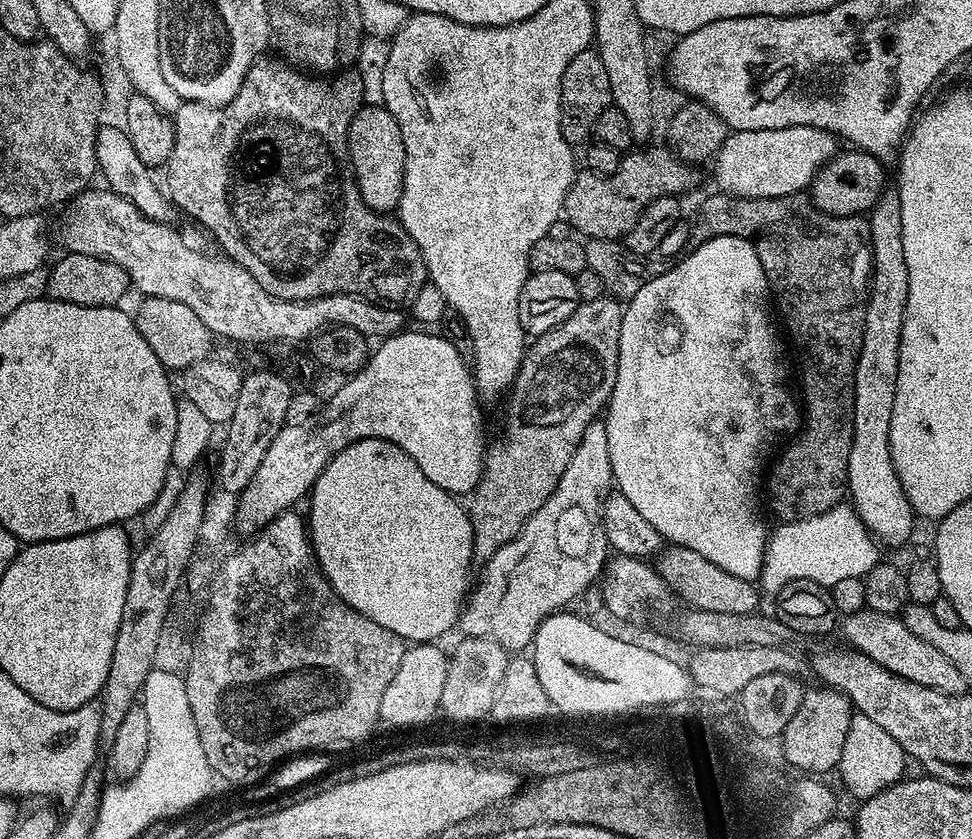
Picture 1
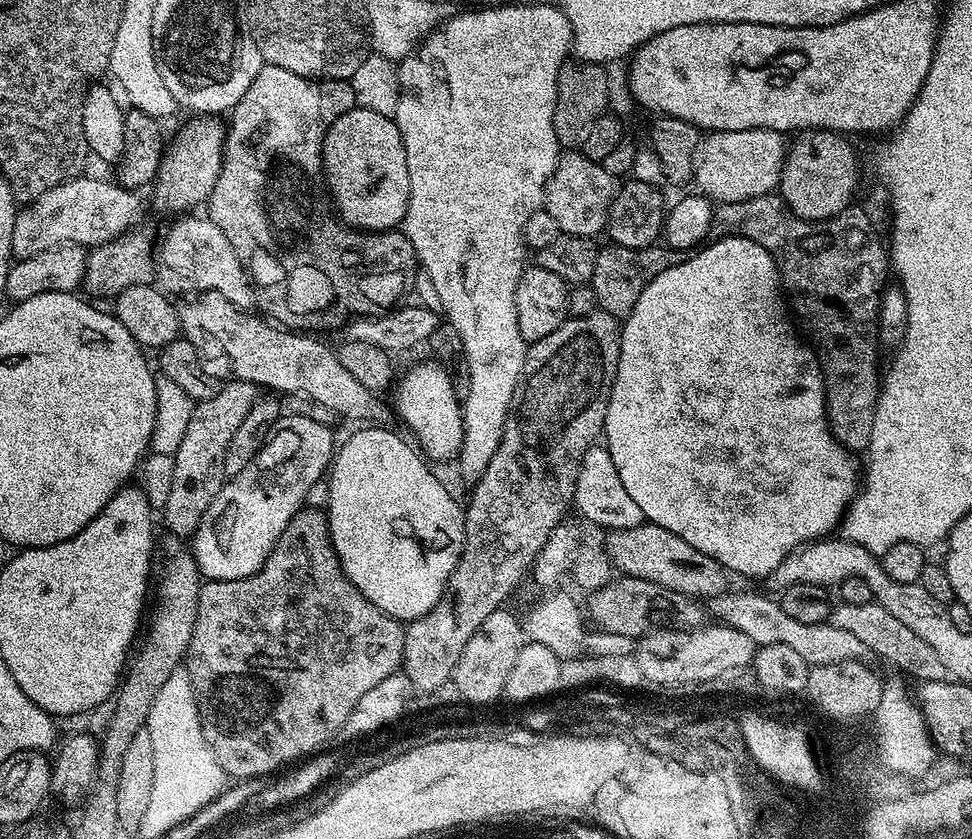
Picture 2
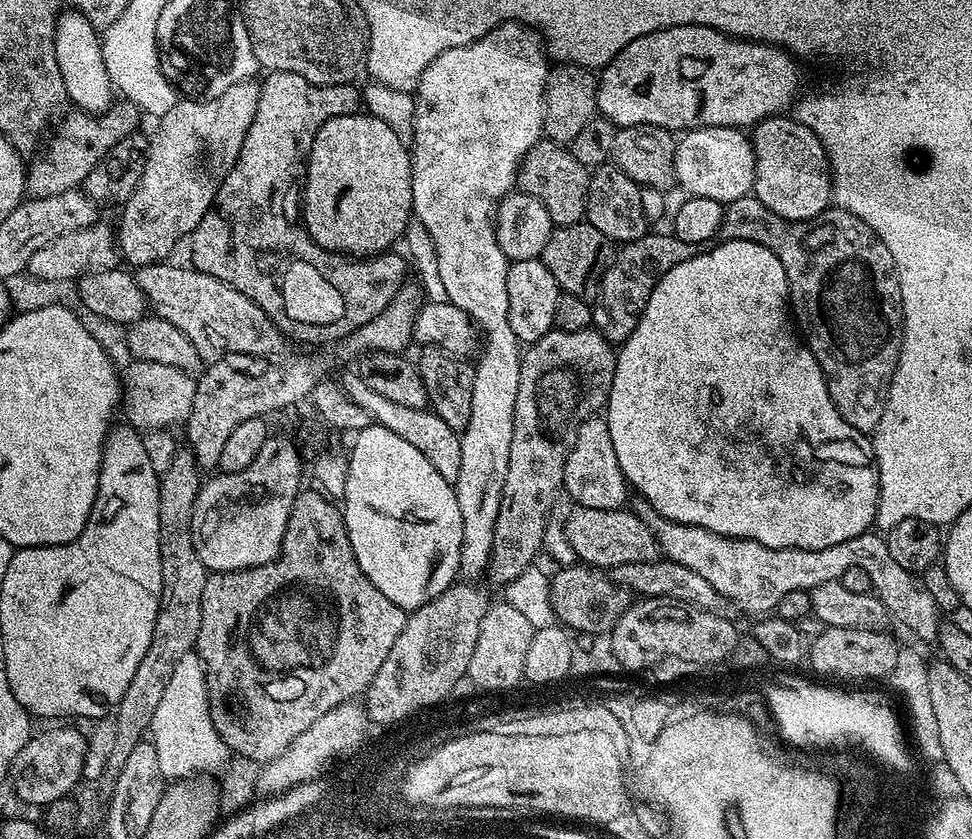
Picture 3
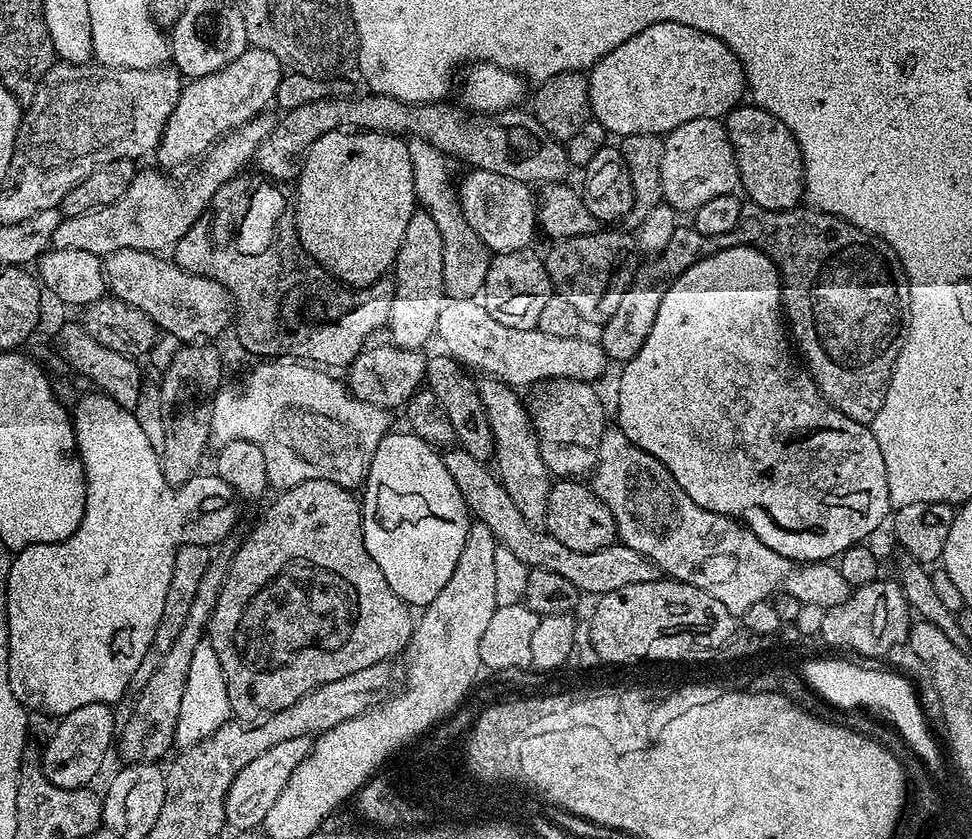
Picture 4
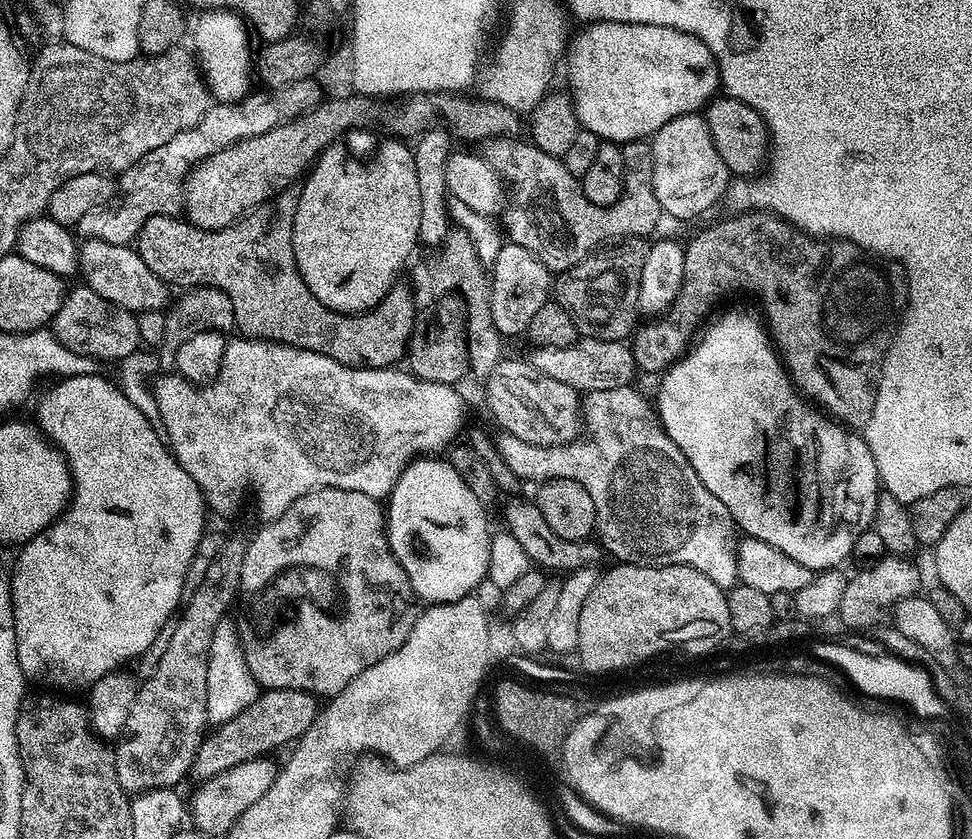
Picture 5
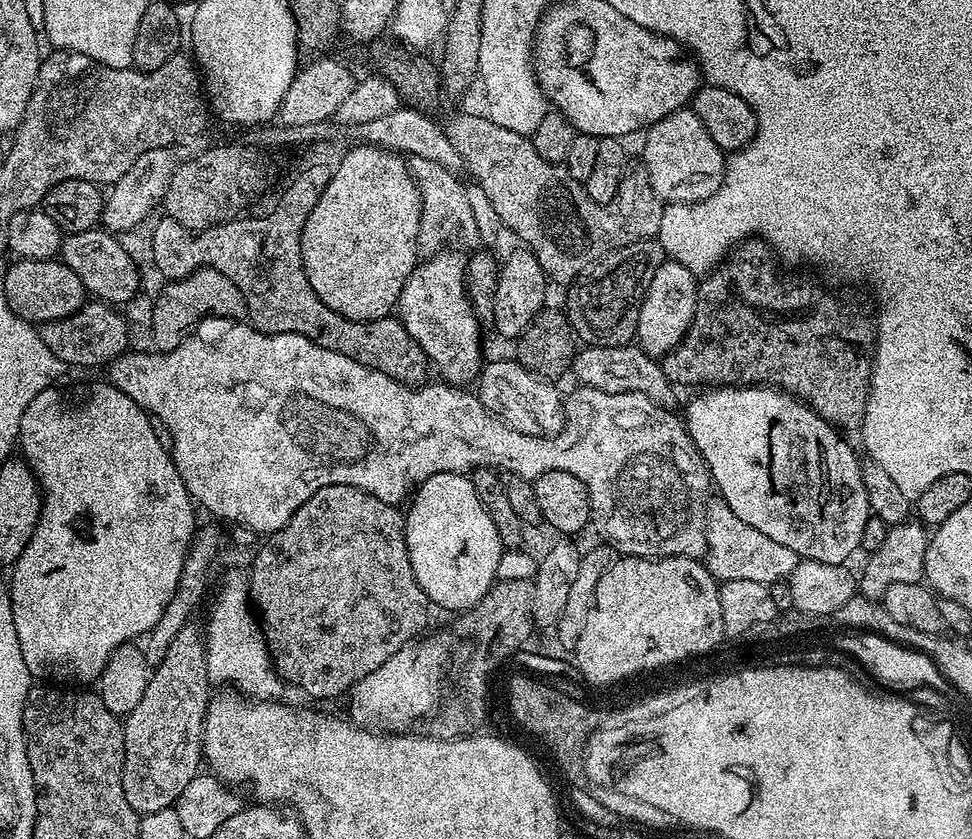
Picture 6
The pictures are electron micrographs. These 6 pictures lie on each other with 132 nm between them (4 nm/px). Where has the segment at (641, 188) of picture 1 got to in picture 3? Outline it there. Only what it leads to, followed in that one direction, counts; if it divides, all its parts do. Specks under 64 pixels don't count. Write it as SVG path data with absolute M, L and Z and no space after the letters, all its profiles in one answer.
M541 139L526 154L516 175L519 191L532 195L549 211L553 225L579 224L588 211L588 181L590 170L578 158L574 158L565 145Z

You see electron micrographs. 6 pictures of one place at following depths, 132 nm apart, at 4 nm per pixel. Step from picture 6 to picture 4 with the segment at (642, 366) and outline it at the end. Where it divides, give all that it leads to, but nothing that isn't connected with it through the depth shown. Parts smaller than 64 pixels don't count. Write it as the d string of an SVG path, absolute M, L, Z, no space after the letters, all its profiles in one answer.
M449 299L442 306L438 316L435 343L440 343L439 351L452 357L469 370L484 372L485 377L495 378L513 389L523 390L527 384L539 385L553 380L583 380L596 382L610 364L604 349L595 339L554 338L551 334L542 334L539 328L514 330L498 322L486 310L483 303L471 300Z

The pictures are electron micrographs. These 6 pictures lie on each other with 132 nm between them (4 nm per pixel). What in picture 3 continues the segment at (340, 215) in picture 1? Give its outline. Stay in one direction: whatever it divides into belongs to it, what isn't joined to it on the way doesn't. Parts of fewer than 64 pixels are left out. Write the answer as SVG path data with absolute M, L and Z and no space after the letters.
M268 72L265 77L259 81L258 110L254 110L254 122L250 122L250 130L246 130L242 150L230 174L226 174L210 210L192 231L190 264L246 294L289 341L328 346L382 314L406 283L404 275L410 268L396 250L363 258L328 252L310 238L302 223L302 181L316 132L330 118L357 111L362 104L361 89L355 83L315 84L302 78L302 74L289 72Z

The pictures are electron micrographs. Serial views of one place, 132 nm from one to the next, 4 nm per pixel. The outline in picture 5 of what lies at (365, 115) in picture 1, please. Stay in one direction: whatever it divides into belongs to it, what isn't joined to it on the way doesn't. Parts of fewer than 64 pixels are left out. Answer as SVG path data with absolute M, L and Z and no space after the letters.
M385 139L377 146L372 160L365 164L355 160L340 142L329 144L303 177L296 209L290 212L296 269L310 294L335 312L359 314L378 306L397 283L399 276L396 275L403 270L408 255L418 247L421 191L418 190L413 149L403 139Z

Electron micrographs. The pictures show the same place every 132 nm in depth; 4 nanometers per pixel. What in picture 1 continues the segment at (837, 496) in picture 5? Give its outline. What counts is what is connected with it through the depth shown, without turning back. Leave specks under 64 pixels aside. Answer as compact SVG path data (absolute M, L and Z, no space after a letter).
M719 236L702 242L689 252L683 258L677 259L675 261L677 264L673 268L672 265L665 267L661 276L655 276L650 282L646 282L646 286L642 286L642 290L638 290L638 294L634 294L632 299L623 305L618 374L612 396L606 405L604 420L606 435L609 438L612 478L615 487L627 498L630 506L634 506L634 510L638 510L638 514L642 514L642 518L646 518L646 522L650 522L650 526L654 526L654 530L658 530L660 537L669 545L694 550L694 554L710 558L714 566L722 566L726 574L734 574L734 578L756 582L759 581L760 572L764 569L764 551L768 548L770 535L770 528L764 525L764 516L760 513L764 459L767 458L772 443L779 436L791 437L800 431L802 404L797 393L795 396L791 386L788 385L788 372L784 369L784 348L780 345L780 336L776 333L775 326L772 325L774 312L770 307L768 279L762 270L762 262L756 253L755 243L741 236Z

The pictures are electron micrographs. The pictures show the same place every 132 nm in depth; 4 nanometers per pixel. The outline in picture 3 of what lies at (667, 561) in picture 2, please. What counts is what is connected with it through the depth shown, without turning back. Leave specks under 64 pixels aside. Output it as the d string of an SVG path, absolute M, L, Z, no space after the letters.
M576 506L565 520L564 529L566 538L570 538L570 546L574 546L577 561L597 570L611 570L626 562L646 562L658 556L656 539L650 526L632 510L596 510Z

